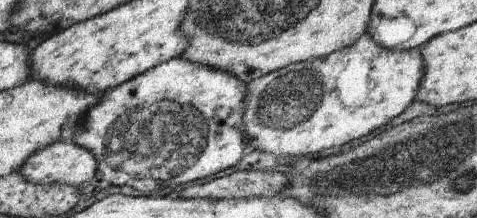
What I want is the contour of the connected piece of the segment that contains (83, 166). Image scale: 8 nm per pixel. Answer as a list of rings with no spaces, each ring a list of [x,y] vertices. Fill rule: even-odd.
[[[71,141],[55,142],[53,145],[44,147],[44,149],[37,150],[17,171],[33,184],[47,185],[58,183],[69,184],[77,188],[79,183],[84,181],[88,183],[93,179],[96,175],[97,163],[92,153],[80,145],[73,144]]]

